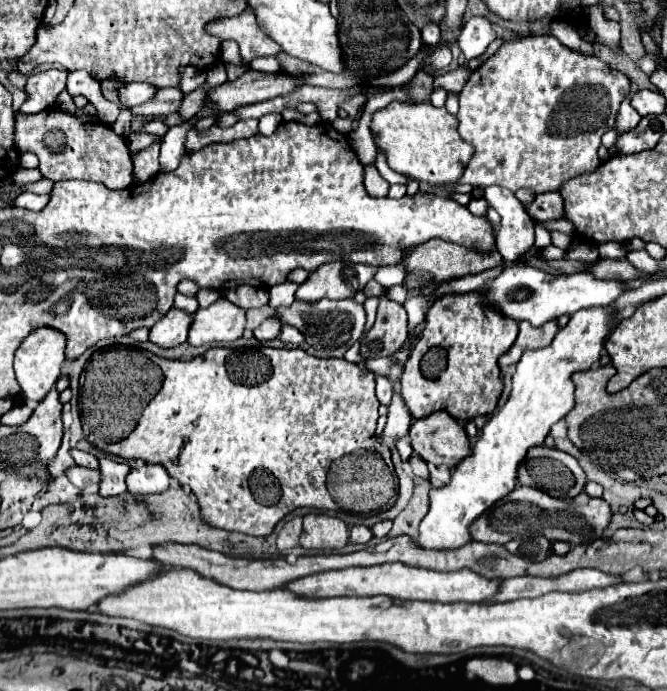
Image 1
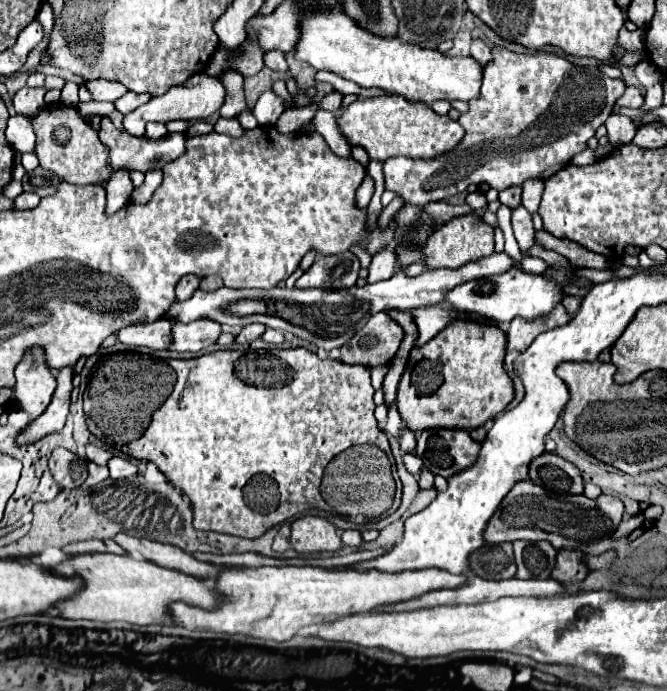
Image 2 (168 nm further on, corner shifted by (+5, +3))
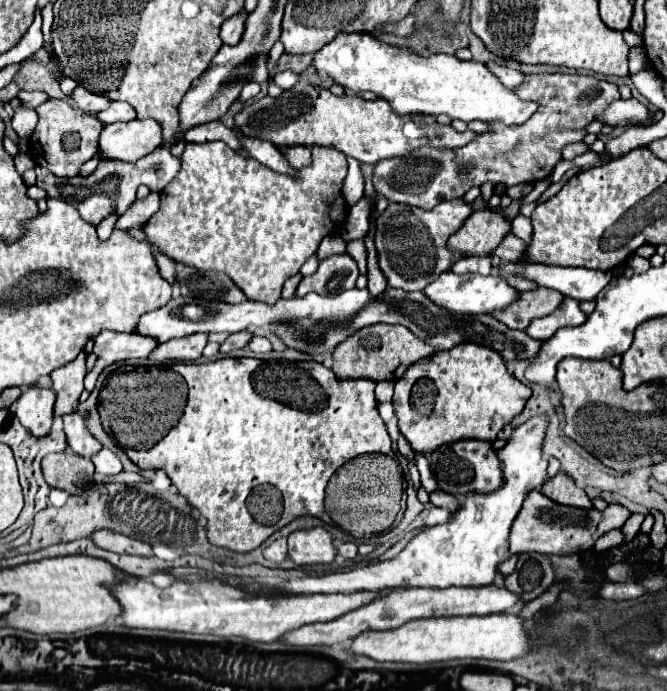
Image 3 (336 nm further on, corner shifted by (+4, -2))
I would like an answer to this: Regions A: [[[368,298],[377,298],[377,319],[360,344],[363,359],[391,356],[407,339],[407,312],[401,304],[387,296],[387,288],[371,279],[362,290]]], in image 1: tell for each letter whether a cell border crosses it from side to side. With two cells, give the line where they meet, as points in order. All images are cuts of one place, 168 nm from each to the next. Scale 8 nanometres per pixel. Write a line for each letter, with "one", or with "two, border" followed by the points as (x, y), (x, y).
A: one

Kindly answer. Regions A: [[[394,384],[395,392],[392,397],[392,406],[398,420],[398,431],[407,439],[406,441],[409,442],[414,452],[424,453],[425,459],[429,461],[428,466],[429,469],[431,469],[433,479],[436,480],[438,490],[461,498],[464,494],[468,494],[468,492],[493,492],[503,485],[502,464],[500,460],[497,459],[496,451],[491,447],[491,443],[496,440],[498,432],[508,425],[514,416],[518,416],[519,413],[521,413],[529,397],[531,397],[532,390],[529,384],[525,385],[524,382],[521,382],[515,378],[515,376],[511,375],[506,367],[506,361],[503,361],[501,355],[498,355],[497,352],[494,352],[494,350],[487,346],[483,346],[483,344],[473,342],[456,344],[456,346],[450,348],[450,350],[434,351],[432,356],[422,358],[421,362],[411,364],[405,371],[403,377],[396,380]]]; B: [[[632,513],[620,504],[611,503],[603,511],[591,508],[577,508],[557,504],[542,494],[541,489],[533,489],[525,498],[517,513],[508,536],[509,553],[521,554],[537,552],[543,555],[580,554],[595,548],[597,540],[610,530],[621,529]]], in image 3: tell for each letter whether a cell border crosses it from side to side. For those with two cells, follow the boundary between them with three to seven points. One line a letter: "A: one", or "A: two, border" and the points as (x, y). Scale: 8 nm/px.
A: two, border (491, 442), (474, 438), (457, 439), (441, 444), (424, 453)
B: one

